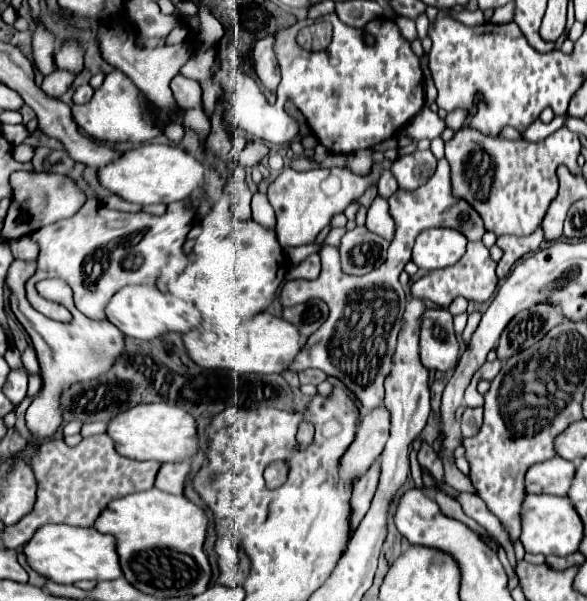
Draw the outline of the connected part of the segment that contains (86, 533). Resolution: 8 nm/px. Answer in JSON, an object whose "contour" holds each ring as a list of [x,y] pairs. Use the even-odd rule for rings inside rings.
{"contour":[[[51,524],[51,526],[43,526],[43,528],[39,528],[39,532],[35,532],[35,536],[23,548],[23,554],[27,556],[29,564],[43,578],[51,578],[53,582],[59,582],[59,584],[75,584],[79,580],[97,580],[99,582],[99,580],[117,580],[117,578],[123,576],[123,570],[121,570],[121,564],[119,564],[119,554],[117,554],[115,544],[117,544],[115,536],[101,534],[95,528]]]}

